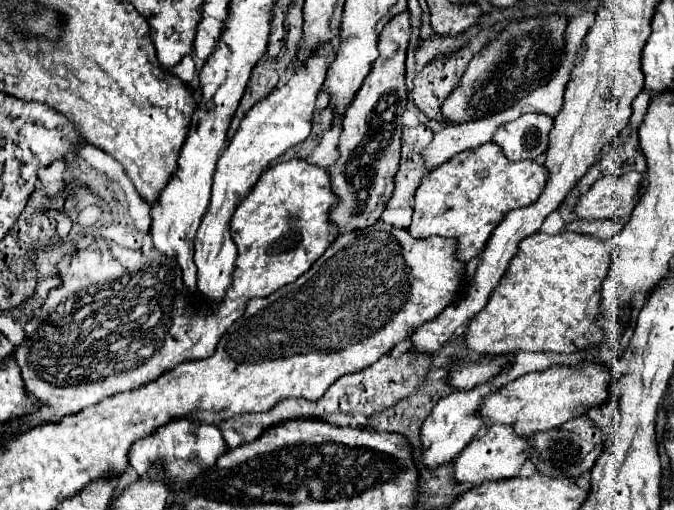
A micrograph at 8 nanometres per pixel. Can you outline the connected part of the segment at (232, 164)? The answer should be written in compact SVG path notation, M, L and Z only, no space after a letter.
M323 44L315 50L315 54L311 54L309 60L305 60L303 66L295 68L295 74L291 76L291 80L279 88L273 90L265 100L261 100L259 104L255 104L255 108L251 108L251 112L243 118L237 134L233 136L231 144L227 146L227 150L221 154L219 162L217 162L217 170L213 176L213 196L211 196L211 204L209 210L197 230L195 236L195 266L197 266L197 290L203 294L205 300L209 302L219 302L225 296L225 290L231 284L231 272L235 270L235 258L237 258L237 248L231 240L231 232L229 232L229 220L233 216L235 206L251 192L251 188L255 186L255 182L259 180L259 176L263 174L263 170L269 166L269 162L273 158L279 158L287 148L295 146L297 142L303 142L309 132L311 132L311 116L313 116L313 108L315 108L315 100L317 100L317 92L321 90L323 82L325 82L325 72L329 68L329 62L335 56L335 48L333 44Z

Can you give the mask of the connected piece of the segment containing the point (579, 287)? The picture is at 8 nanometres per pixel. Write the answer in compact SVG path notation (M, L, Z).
M561 232L555 236L531 234L519 242L517 254L511 258L501 284L489 296L489 304L473 316L467 324L463 338L465 346L477 354L501 354L501 352L567 352L573 354L591 344L603 340L603 332L595 326L601 312L601 282L605 280L611 264L611 248L607 242L595 236L583 236L575 232Z

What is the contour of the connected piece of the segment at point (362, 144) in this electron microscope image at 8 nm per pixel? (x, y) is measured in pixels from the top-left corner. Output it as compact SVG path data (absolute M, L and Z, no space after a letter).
M403 12L395 16L387 28L381 32L379 38L379 58L375 60L375 66L367 74L361 90L357 92L355 100L345 110L343 118L343 130L339 136L339 158L327 168L331 176L331 190L335 196L339 196L339 204L331 210L329 220L339 228L339 232L347 230L363 230L375 224L381 218L381 212L385 210L391 194L393 194L393 178L399 170L401 160L401 114L405 112L407 104L407 88L405 88L405 50L409 42L409 12Z

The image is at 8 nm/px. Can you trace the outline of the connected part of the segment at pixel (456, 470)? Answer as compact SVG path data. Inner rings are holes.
M491 426L453 460L453 480L461 486L477 486L483 480L515 478L527 458L529 444L525 436L517 436L509 426Z

